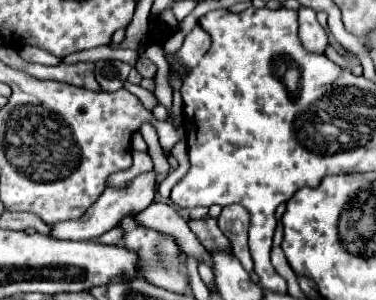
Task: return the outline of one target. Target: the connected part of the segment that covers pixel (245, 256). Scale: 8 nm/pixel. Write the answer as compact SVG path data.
M227 205L223 207L219 215L219 227L225 233L225 237L231 241L233 255L241 261L241 265L251 271L251 255L247 251L247 227L249 227L249 215L241 205Z

